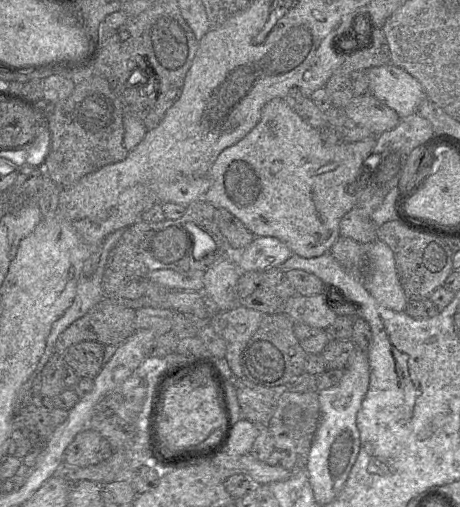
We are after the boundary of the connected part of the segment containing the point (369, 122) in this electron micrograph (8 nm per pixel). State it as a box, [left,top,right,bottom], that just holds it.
[343,94,401,135]

